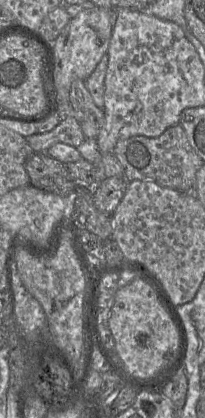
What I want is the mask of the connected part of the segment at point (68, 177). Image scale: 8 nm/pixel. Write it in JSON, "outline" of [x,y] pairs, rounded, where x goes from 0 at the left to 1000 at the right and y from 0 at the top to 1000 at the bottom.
{"outline":[[[224,364],[161,366],[122,390],[146,443],[195,455],[322,471],[376,459],[371,435],[327,395]]]}

